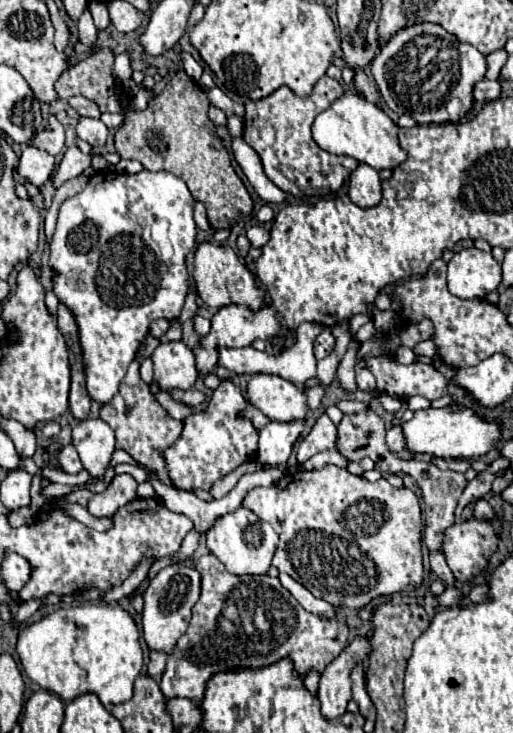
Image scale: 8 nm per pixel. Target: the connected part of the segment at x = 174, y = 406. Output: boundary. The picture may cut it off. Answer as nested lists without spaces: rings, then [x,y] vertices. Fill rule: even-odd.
[[[162,390],[156,392],[154,398],[156,398],[156,400],[162,404],[162,408],[164,408],[172,418],[176,418],[176,420],[184,420],[188,414],[192,414],[192,408],[190,408],[190,406],[172,400],[170,394],[166,394],[166,392],[162,392]]]

